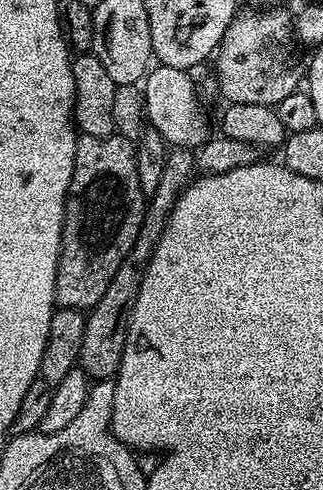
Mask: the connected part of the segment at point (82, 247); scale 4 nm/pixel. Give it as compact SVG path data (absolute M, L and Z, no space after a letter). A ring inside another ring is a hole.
M87 133L79 136L74 170L70 176L70 189L66 192L62 250L56 271L54 300L61 308L89 311L96 303L100 303L104 291L108 291L108 283L112 283L112 275L116 275L120 263L124 263L124 255L132 251L132 243L136 243L147 203L147 198L140 191L140 179L136 171L137 154L135 142L126 137L97 137Z

